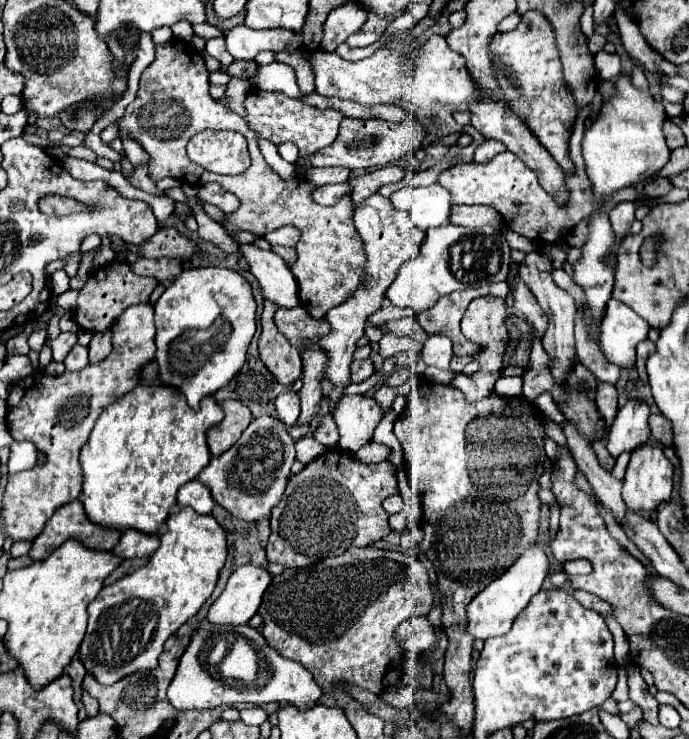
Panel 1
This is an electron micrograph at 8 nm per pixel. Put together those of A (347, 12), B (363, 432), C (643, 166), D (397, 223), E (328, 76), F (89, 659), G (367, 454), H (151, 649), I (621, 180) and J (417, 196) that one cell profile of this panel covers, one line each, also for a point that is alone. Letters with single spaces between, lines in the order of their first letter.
A
B
C I
D
E
F H
G
J

